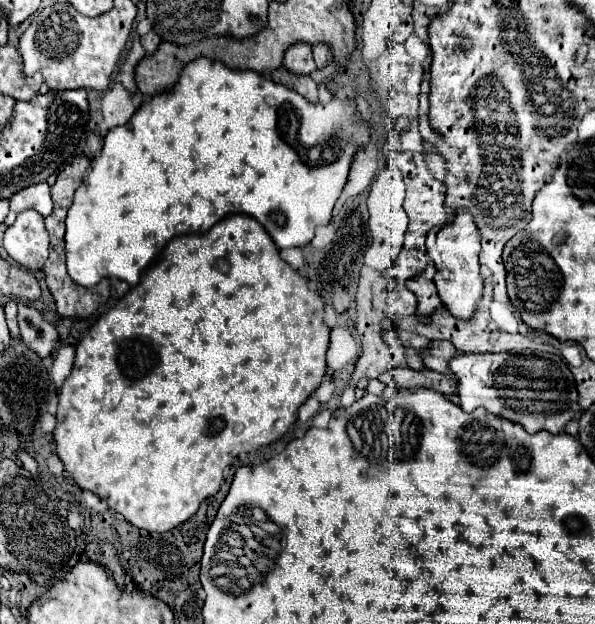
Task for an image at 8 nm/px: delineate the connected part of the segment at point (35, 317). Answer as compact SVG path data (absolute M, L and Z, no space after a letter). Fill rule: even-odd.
M19 302L19 316L17 318L19 318L23 344L27 344L27 348L31 348L41 358L51 356L51 352L55 350L55 346L59 342L57 330L51 324L43 322L41 314L33 306L23 304L23 302Z

